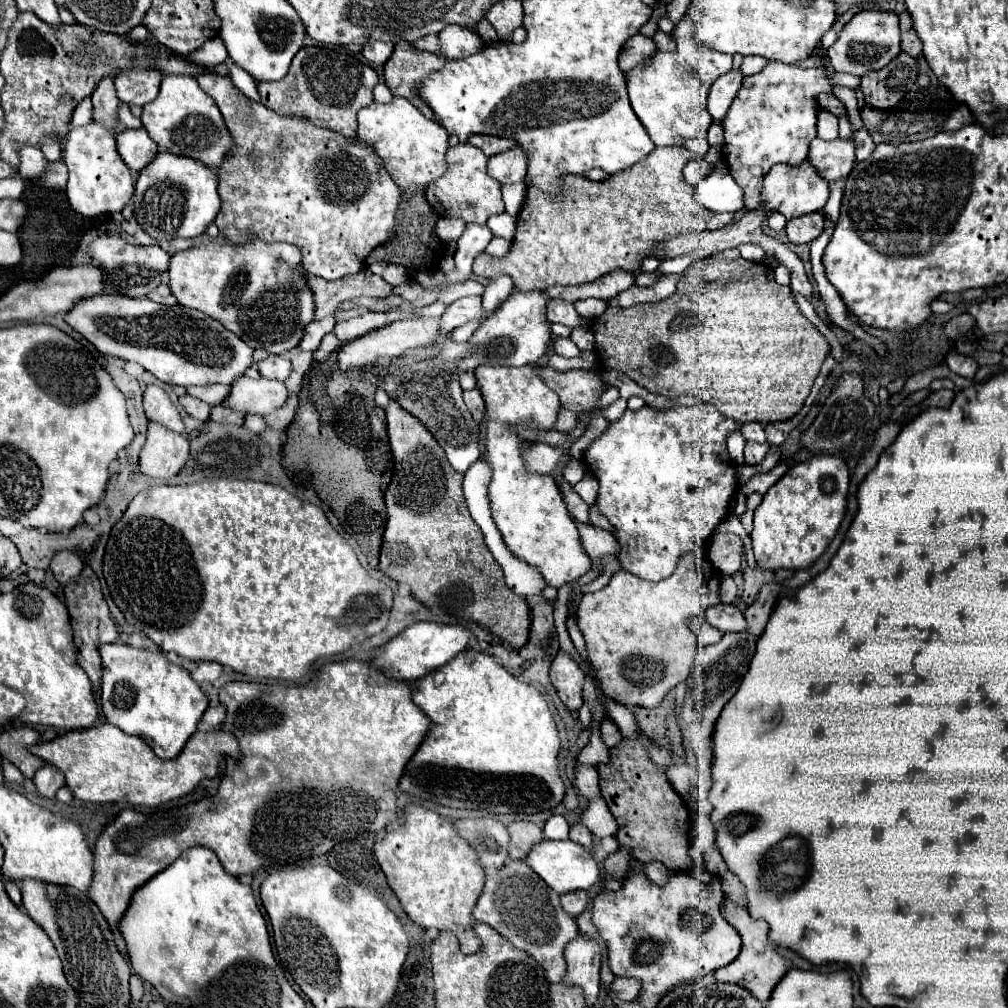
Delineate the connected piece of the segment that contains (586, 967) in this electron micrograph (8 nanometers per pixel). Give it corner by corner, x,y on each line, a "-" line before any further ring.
578,933
578,937
568,943
566,951
566,975
564,983
582,987
586,995
586,1003
594,1005
598,991
600,991
600,963
602,963
602,949
600,945
586,937
584,933

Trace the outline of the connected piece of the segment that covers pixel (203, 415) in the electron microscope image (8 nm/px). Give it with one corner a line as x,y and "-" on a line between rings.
184,395
178,401
182,403
182,407
186,409
188,415
192,415
192,417
196,417
200,421
210,419
210,405
208,403
204,403
204,401
196,399
196,397
190,397
190,395

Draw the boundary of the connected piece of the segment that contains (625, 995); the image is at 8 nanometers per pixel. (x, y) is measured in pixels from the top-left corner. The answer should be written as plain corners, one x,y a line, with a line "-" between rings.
616,977
612,983
612,989
620,999
636,1001
642,991
642,983
638,983
638,979
632,979
632,977

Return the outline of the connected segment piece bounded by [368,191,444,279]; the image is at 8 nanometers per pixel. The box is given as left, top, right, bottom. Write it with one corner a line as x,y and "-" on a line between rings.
414,191
414,193
404,193
400,207
396,211
396,221
398,221
398,231
390,243
384,247
378,247
372,255
368,255
368,263
392,263
392,265
402,265
408,271
408,277
414,279
422,271
436,271
438,261
444,255
444,243
438,241
436,237
436,219
438,215
434,209
426,203
424,191

